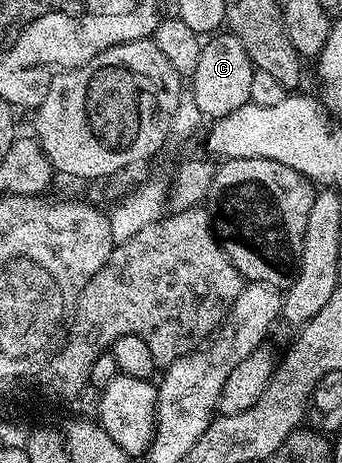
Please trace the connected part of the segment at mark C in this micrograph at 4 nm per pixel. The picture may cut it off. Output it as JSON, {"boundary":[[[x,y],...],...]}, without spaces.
{"boundary":[[[220,31],[209,36],[202,44],[202,55],[198,55],[198,67],[190,78],[190,92],[194,95],[194,103],[198,103],[198,111],[205,118],[215,119],[230,115],[230,111],[238,111],[238,107],[250,102],[250,79],[253,71],[250,55],[246,55],[246,47],[230,31]]]}

